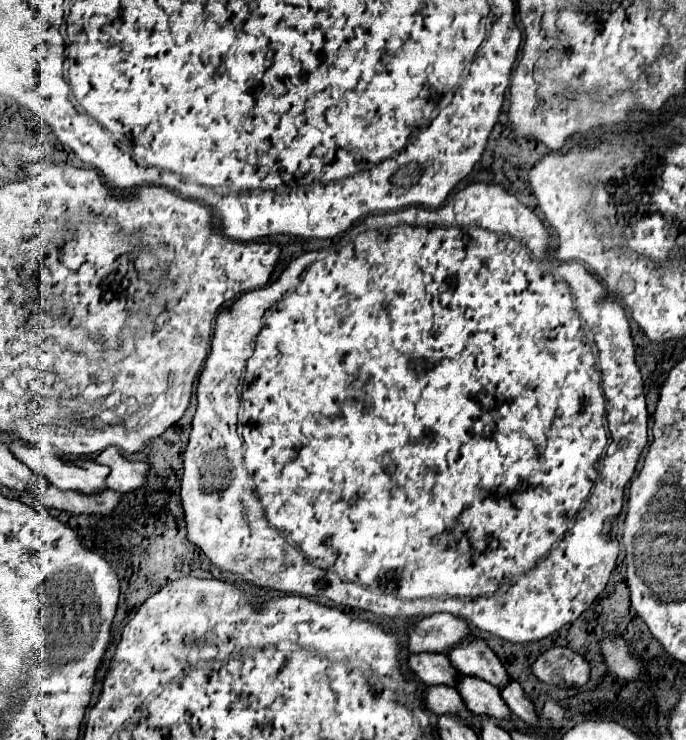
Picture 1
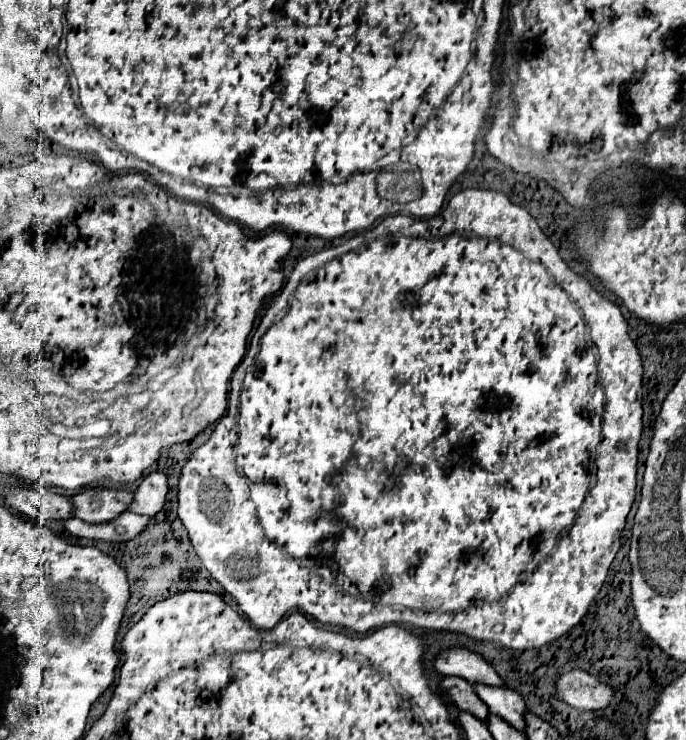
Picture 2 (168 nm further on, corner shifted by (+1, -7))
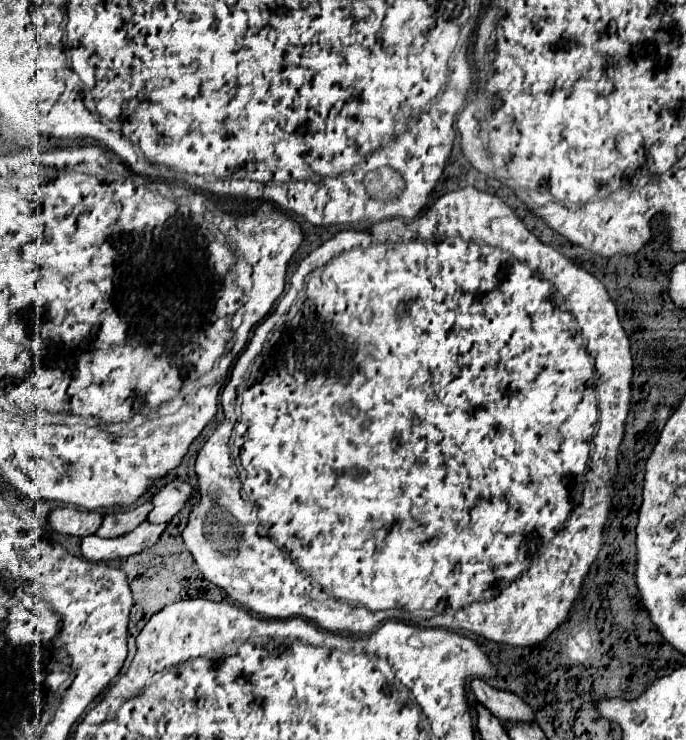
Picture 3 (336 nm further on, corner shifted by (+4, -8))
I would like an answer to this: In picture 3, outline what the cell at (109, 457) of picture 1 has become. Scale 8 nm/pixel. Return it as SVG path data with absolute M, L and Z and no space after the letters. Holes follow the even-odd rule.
M171 480L161 488L155 488L155 492L149 498L149 502L153 504L153 510L149 512L147 520L153 524L169 522L183 508L183 504L191 494L193 494L191 484L181 480Z

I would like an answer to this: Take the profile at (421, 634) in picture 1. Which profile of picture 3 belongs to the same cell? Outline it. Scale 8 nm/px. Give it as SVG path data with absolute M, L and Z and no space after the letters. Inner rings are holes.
M483 678L471 680L471 692L477 698L477 702L481 702L485 708L489 708L493 712L493 716L497 716L501 722L507 722L507 720L531 722L535 718L531 708L517 694L493 688Z

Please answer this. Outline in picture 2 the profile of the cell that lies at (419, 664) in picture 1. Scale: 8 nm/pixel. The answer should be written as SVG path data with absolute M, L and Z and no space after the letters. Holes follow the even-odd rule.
M444 677L442 679L442 691L462 709L468 711L472 715L476 715L476 719L486 723L486 715L490 715L486 703L478 697L478 693L474 693L474 687L470 683L466 683L460 677Z

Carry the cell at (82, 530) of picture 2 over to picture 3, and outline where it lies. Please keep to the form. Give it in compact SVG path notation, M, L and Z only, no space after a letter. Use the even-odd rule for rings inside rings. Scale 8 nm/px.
M141 522L135 530L117 536L117 538L99 538L95 534L81 538L81 552L87 560L113 560L113 558L127 558L151 548L165 524L151 524Z

